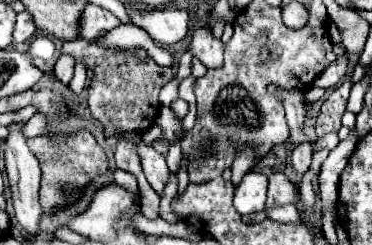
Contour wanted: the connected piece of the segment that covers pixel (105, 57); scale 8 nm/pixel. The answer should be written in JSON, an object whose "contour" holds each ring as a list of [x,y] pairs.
{"contour":[[[74,39],[64,42],[61,53],[72,53],[75,62],[77,57],[86,57],[88,67],[94,69],[94,77],[88,89],[88,109],[94,119],[104,125],[104,135],[110,137],[120,127],[130,133],[144,133],[160,113],[160,89],[172,79],[174,69],[156,65],[150,57],[138,59],[138,55],[128,55],[124,51],[96,47],[85,39]]]}

